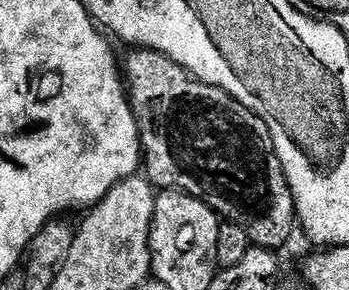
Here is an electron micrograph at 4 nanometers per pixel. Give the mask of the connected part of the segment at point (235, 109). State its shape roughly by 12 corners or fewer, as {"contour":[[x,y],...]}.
{"contour":[[143,47],[122,61],[142,165],[253,246],[295,199],[272,136],[225,89]]}

